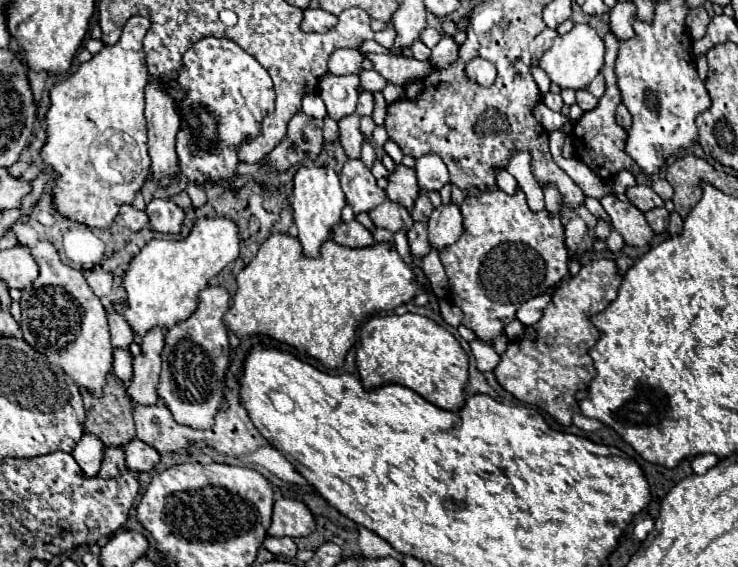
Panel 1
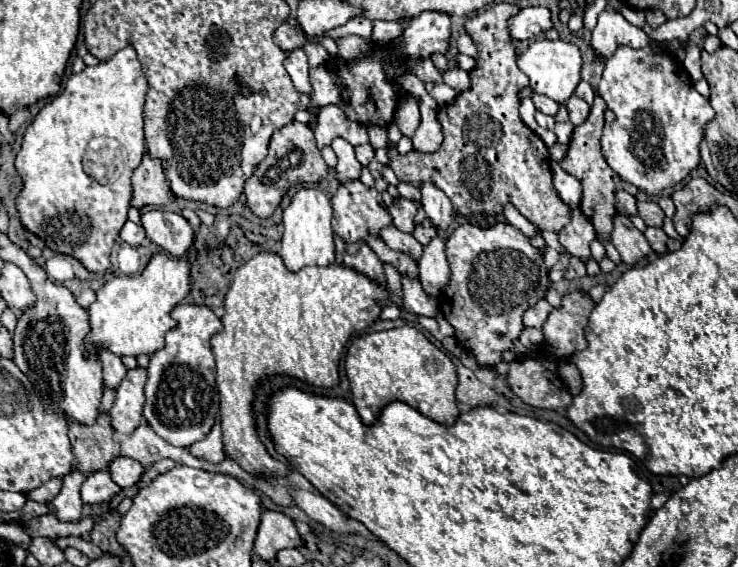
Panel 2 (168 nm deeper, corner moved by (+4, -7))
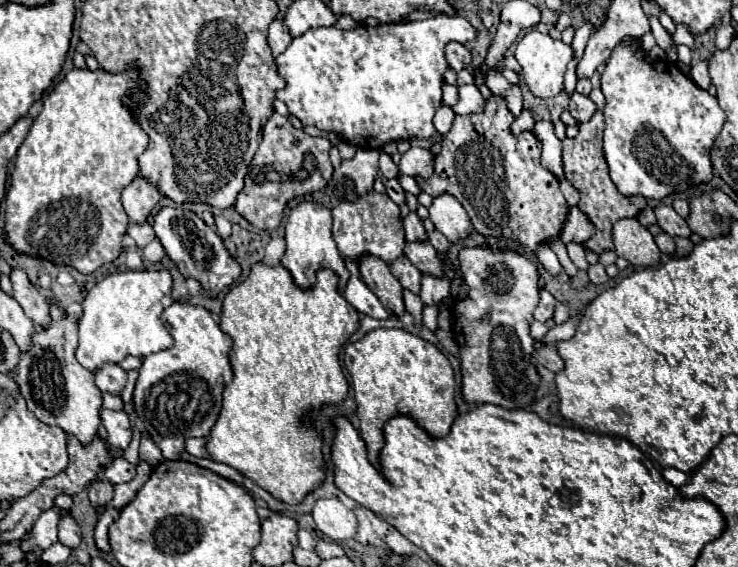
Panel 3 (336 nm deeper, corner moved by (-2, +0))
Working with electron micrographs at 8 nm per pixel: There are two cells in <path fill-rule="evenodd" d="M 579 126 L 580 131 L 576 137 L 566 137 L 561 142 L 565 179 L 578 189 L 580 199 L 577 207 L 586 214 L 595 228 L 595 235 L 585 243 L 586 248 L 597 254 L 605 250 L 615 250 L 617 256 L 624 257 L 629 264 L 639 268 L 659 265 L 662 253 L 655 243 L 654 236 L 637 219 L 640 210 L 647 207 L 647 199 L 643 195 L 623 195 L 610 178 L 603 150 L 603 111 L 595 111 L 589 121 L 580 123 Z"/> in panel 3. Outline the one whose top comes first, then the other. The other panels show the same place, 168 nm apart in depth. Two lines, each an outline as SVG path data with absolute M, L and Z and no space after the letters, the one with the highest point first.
M602 110L594 112L589 121L579 124L579 132L573 139L566 137L561 140L563 144L562 158L565 179L574 185L580 193L578 206L580 211L592 221L595 235L585 243L586 248L602 253L605 250L615 250L612 229L617 221L624 218L637 217L640 210L647 207L647 199L643 195L627 196L618 191L607 165L603 150L603 134L605 129L605 118Z
M637 217L617 221L612 229L616 255L627 259L629 264L648 268L660 264L662 253L654 236L642 226Z

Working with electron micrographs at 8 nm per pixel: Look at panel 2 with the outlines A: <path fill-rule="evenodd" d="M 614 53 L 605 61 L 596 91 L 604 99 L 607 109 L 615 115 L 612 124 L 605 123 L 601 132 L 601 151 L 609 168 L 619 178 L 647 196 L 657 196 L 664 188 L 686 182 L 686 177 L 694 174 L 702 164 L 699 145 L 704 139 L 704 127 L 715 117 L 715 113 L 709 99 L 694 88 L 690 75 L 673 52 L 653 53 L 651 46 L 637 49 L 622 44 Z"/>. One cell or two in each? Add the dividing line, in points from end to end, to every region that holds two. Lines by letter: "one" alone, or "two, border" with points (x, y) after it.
A: one

